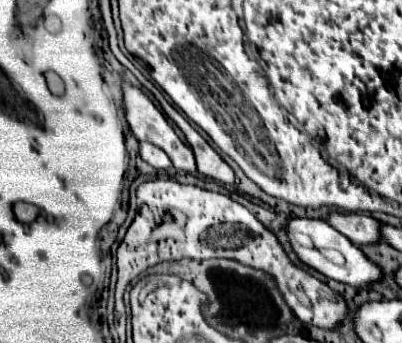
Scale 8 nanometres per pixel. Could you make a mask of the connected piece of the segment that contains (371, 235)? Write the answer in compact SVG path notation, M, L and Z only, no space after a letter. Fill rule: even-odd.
M331 213L327 223L351 239L357 247L381 243L381 223L369 215L359 213Z

